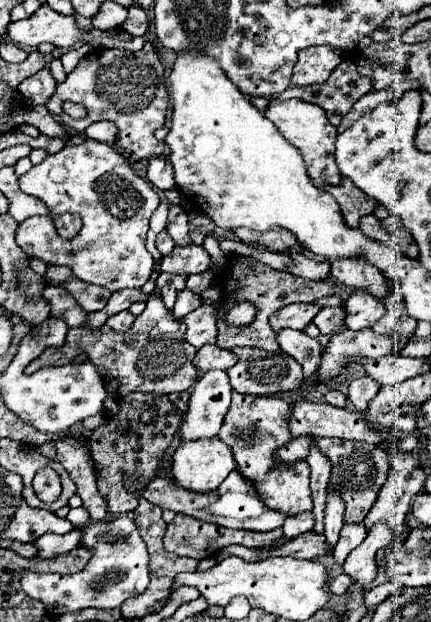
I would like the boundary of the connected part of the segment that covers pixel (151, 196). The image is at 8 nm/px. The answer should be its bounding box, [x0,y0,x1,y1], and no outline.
[16,139,160,291]

